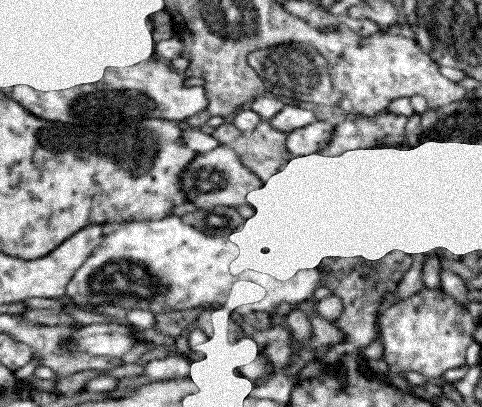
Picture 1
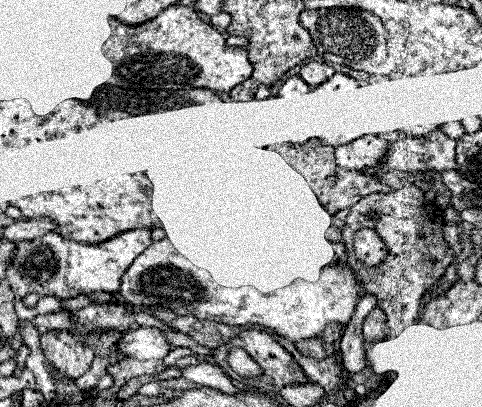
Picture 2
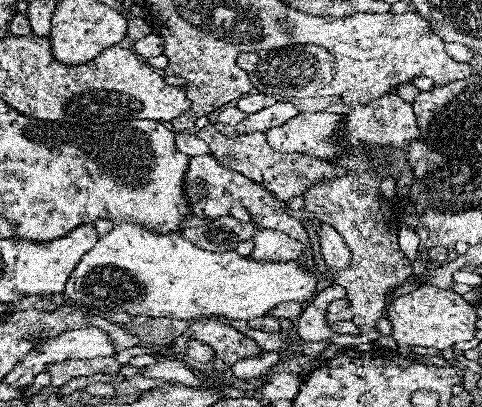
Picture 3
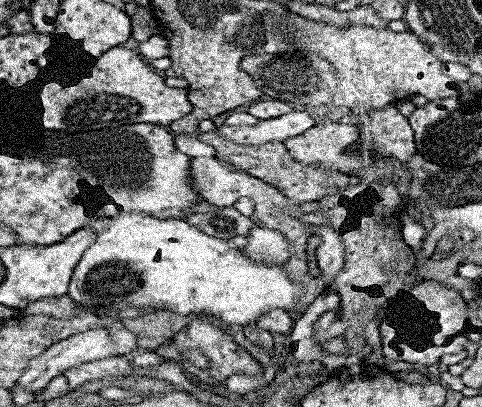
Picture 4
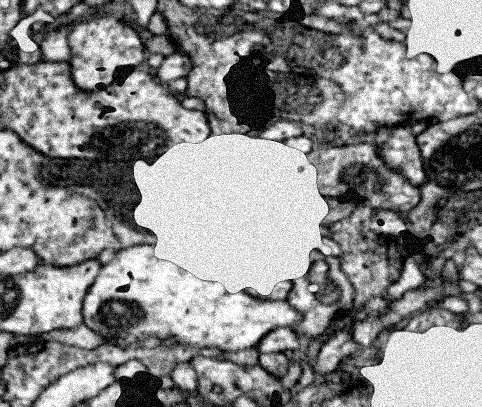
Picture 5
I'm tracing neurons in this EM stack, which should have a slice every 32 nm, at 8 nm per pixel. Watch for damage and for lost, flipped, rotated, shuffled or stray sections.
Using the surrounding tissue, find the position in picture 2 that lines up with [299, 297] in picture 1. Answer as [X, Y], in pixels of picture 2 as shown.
[348, 316]

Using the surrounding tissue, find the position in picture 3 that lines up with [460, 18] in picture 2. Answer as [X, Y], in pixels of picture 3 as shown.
[407, 25]

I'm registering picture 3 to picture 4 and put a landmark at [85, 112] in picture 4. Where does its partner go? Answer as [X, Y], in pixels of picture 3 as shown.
[87, 106]

